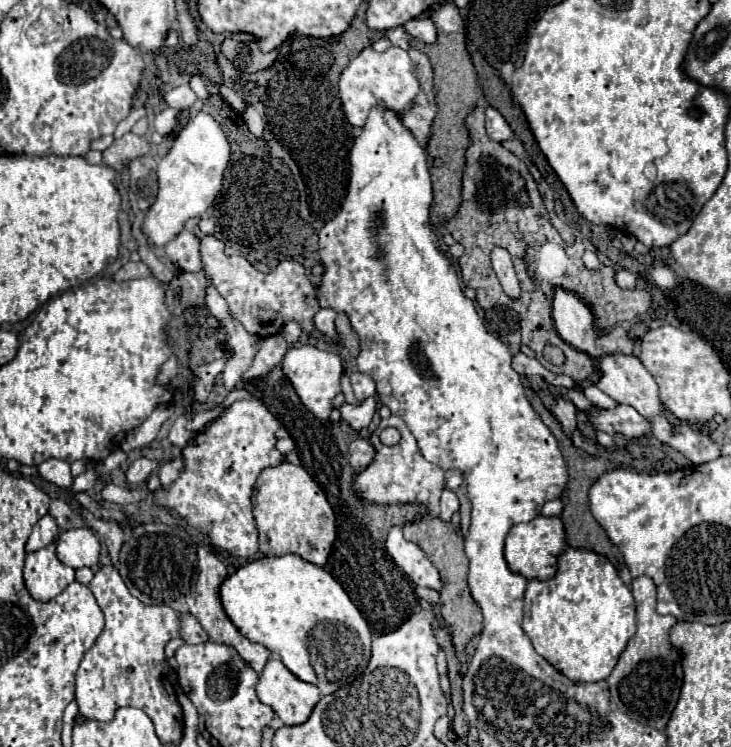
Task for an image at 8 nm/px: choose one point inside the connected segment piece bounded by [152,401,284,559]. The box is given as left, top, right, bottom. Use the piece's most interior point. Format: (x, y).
(213, 493)

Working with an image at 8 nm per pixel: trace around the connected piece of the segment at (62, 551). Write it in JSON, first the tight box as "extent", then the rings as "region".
{"extent":[56,527,100,569],"region":[[[88,527],[68,529],[56,539],[56,557],[72,569],[98,565],[98,555],[100,541]]]}

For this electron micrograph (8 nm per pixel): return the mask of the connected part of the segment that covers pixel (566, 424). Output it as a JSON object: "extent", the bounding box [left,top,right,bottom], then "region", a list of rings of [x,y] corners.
{"extent":[552,399,578,437],"region":[[[554,399],[554,409],[552,409],[552,411],[554,411],[556,419],[560,421],[562,429],[566,431],[566,435],[568,435],[568,437],[572,437],[574,421],[570,419],[570,413],[578,411],[578,409],[576,409],[576,405],[574,405],[572,401],[566,401],[566,399]]]}

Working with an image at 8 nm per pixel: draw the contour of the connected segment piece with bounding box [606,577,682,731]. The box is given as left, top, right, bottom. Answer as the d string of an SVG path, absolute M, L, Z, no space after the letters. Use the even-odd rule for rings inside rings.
M638 577L632 583L632 595L636 599L638 631L628 641L616 667L608 675L610 697L620 711L640 725L650 725L660 731L666 729L668 719L676 707L678 693L682 687L682 665L680 653L670 645L668 631L676 623L672 615L656 613L656 585L648 577Z

